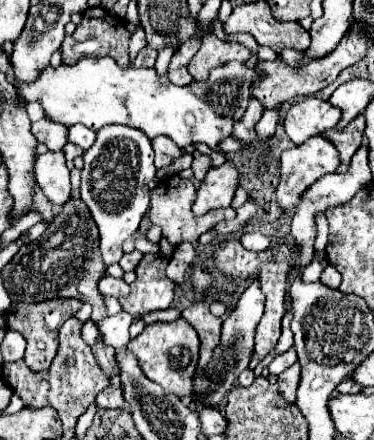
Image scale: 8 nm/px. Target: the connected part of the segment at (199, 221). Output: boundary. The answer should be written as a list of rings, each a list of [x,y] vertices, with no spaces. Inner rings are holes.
[[[170,176],[158,182],[158,186],[150,192],[150,222],[162,228],[162,236],[178,246],[182,242],[190,242],[196,244],[198,238],[208,232],[214,224],[228,220],[234,216],[234,208],[218,208],[218,210],[210,210],[204,216],[194,216],[192,212],[192,202],[196,200],[196,188],[192,180],[180,180],[178,176]]]

